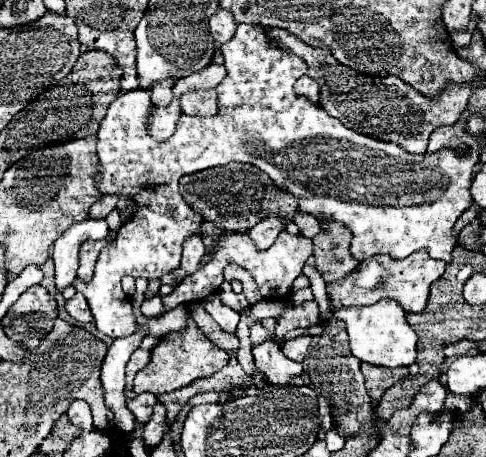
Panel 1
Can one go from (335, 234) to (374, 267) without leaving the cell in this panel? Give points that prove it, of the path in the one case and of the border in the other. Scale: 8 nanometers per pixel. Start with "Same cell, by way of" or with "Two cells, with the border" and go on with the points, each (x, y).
Two cells, with the border (327, 284), (338, 283), (345, 279), (357, 268), (358, 263)

